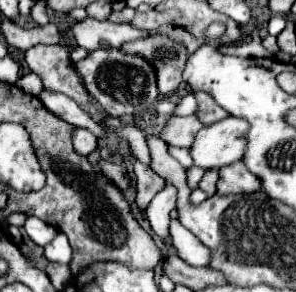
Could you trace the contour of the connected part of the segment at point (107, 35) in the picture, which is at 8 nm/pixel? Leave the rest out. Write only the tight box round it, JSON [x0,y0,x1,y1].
[73,18,147,50]

